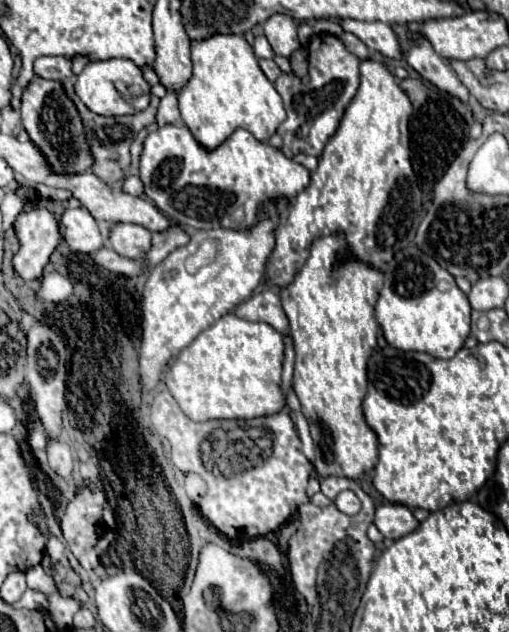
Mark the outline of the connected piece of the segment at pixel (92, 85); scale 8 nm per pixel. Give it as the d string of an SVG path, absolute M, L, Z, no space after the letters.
M103 60L89 62L83 68L75 82L75 94L91 112L99 116L125 116L137 114L149 106L151 86L145 82L141 68L137 68L131 60Z

